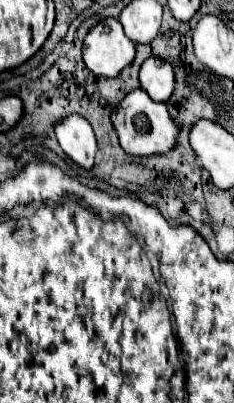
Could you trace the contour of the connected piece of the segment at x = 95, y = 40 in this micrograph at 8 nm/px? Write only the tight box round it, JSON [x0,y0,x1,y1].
[83,19,135,77]

